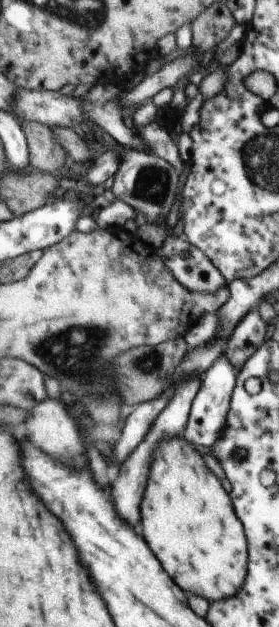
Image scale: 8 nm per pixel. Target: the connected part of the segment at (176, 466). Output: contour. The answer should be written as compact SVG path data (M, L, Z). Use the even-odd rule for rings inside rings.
M182 435L160 439L151 450L148 480L140 502L140 526L142 538L150 542L150 550L158 554L158 562L170 570L170 578L182 586L182 590L202 596L208 602L233 597L241 588L246 576L248 557L247 540L241 522L232 510L233 503L222 490L220 480L206 468L202 456L192 448L192 443Z

